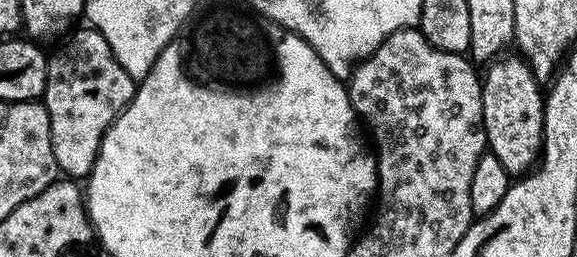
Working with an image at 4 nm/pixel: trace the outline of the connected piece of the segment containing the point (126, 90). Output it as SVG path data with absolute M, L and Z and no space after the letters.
M76 28L59 43L60 51L48 60L48 75L44 89L43 103L50 116L50 144L54 144L54 160L57 171L72 180L87 179L94 168L94 160L100 151L106 132L114 124L126 106L132 103L136 94L137 83L128 75L126 68L114 60L114 52L110 52L110 44L91 28Z

